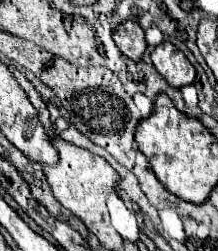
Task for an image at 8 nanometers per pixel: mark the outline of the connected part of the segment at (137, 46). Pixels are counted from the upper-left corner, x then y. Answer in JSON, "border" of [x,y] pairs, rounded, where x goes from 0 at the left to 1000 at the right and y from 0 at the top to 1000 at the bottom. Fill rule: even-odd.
{"border":[[[619,84],[546,92],[537,116],[518,124],[518,163],[537,171],[546,203],[610,243],[638,243],[665,211],[665,187],[674,187],[656,116]]]}

